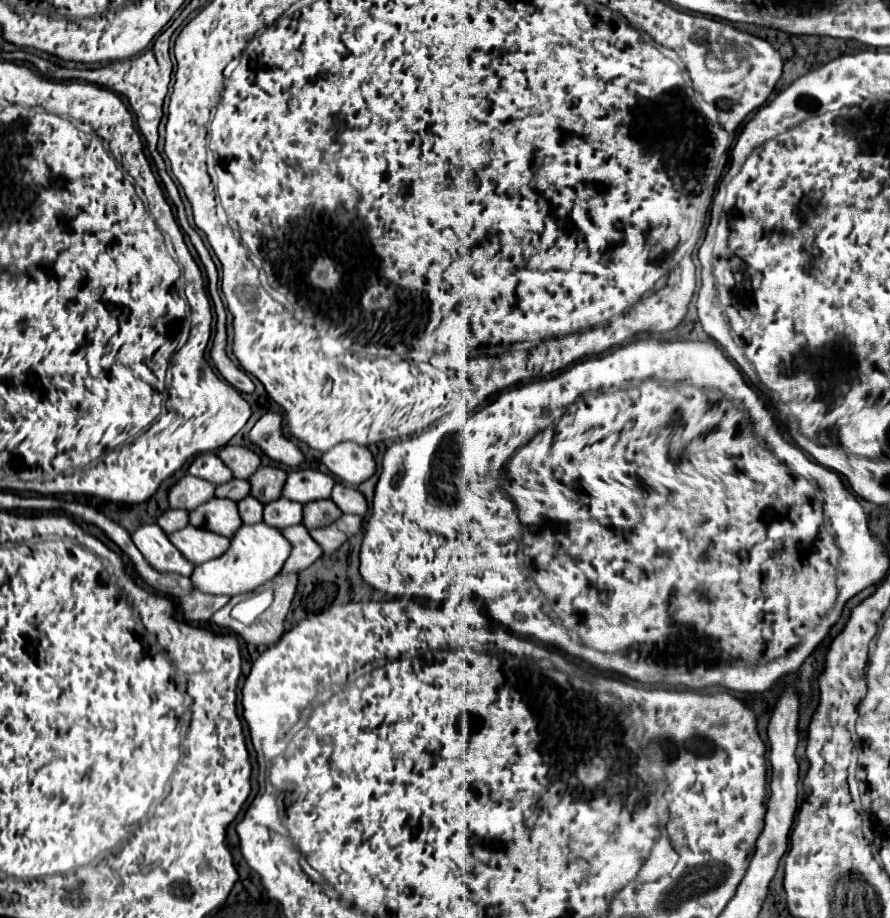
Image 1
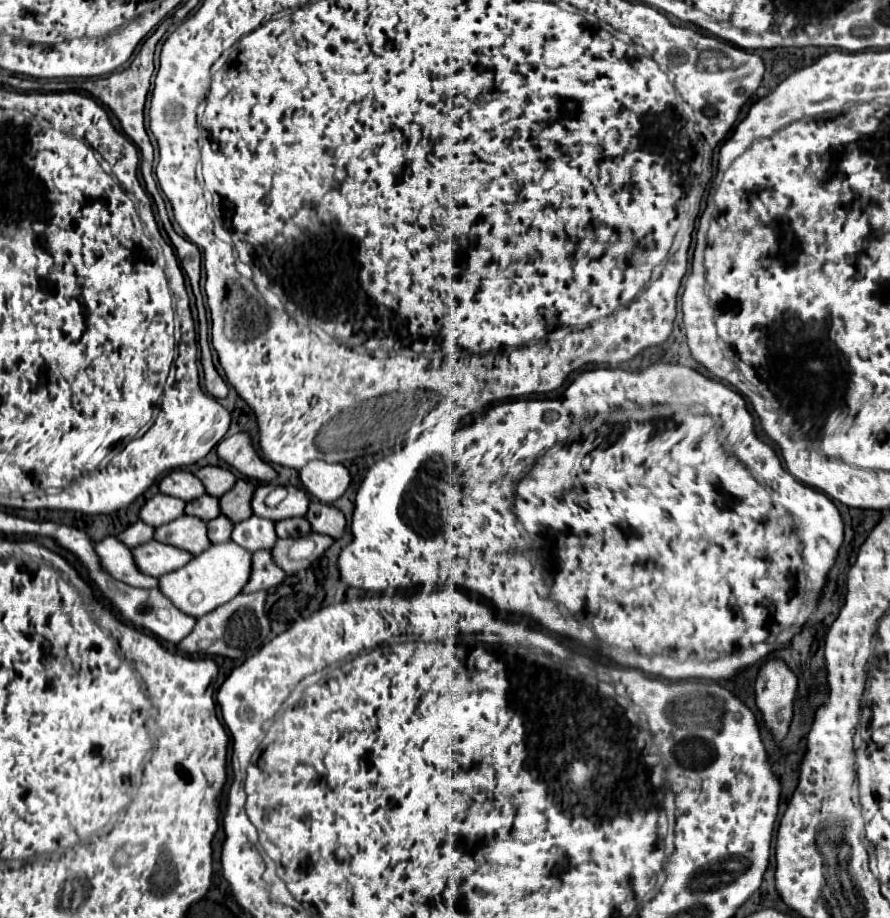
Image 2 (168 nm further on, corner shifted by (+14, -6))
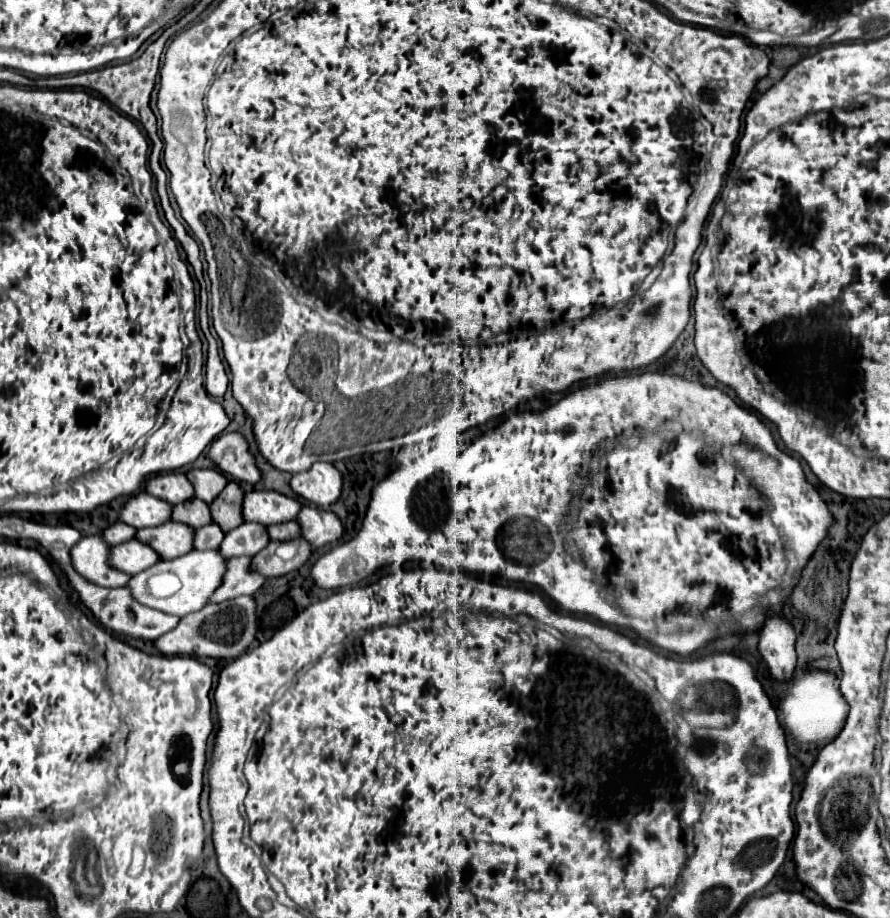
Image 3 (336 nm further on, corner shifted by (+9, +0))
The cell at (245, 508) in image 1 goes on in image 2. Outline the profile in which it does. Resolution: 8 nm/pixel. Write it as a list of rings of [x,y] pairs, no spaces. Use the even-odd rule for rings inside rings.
[[[222,514],[208,522],[208,534],[210,534],[212,544],[230,540],[230,532],[232,530],[234,530],[234,524],[230,524],[230,520],[226,520],[226,516],[222,516]]]

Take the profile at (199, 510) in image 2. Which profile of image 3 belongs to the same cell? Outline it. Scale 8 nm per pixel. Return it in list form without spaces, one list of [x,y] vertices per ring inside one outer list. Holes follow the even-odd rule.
[[[189,498],[187,502],[181,502],[181,504],[173,506],[171,520],[187,524],[187,526],[191,526],[191,528],[197,530],[197,528],[207,526],[211,522],[209,506],[205,502],[199,502],[197,498]]]

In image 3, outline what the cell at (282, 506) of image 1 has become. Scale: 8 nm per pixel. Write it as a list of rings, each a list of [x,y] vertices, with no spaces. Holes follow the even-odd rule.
[[[243,522],[241,526],[237,526],[235,530],[225,534],[225,538],[219,546],[219,552],[223,552],[225,558],[255,556],[267,544],[269,544],[269,538],[267,538],[265,526],[259,526],[255,522]]]

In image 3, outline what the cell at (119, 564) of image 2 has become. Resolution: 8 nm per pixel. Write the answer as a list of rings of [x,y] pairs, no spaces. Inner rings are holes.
[[[85,536],[71,548],[71,564],[77,574],[81,574],[87,582],[93,582],[103,588],[119,588],[125,586],[131,578],[125,572],[119,572],[107,564],[109,544],[103,542],[101,536]]]

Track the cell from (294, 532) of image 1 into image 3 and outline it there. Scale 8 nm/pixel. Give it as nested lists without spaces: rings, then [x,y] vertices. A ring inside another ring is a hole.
[[[231,558],[227,562],[227,574],[223,576],[223,586],[211,594],[211,604],[219,604],[237,596],[253,594],[265,584],[265,576],[249,570],[251,558]]]

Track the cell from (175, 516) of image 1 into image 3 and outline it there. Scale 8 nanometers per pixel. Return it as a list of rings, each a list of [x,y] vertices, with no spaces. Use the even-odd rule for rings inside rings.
[[[117,522],[117,524],[109,526],[109,528],[105,528],[105,530],[101,532],[101,536],[103,536],[103,540],[105,540],[107,544],[115,546],[115,544],[121,544],[121,542],[127,542],[127,540],[135,538],[135,528],[127,526],[127,524],[123,524],[123,522]]]

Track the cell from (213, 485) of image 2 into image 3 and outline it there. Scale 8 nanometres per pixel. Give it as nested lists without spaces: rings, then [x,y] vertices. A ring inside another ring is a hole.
[[[191,470],[187,472],[187,478],[195,490],[195,498],[209,504],[227,484],[227,478],[217,470]]]

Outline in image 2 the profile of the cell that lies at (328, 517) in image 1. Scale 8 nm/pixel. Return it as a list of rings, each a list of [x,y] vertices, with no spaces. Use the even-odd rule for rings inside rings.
[[[306,516],[276,522],[278,538],[290,538],[290,536],[298,538],[298,536],[308,536],[310,532],[312,532],[312,528],[310,528],[310,522],[306,520]]]

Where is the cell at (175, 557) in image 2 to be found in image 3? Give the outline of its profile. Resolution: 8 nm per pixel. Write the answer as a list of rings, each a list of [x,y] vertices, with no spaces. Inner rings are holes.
[[[129,540],[111,548],[109,562],[111,566],[115,566],[115,570],[137,574],[139,570],[147,570],[149,566],[159,562],[159,556],[149,546],[143,546],[143,542]]]

